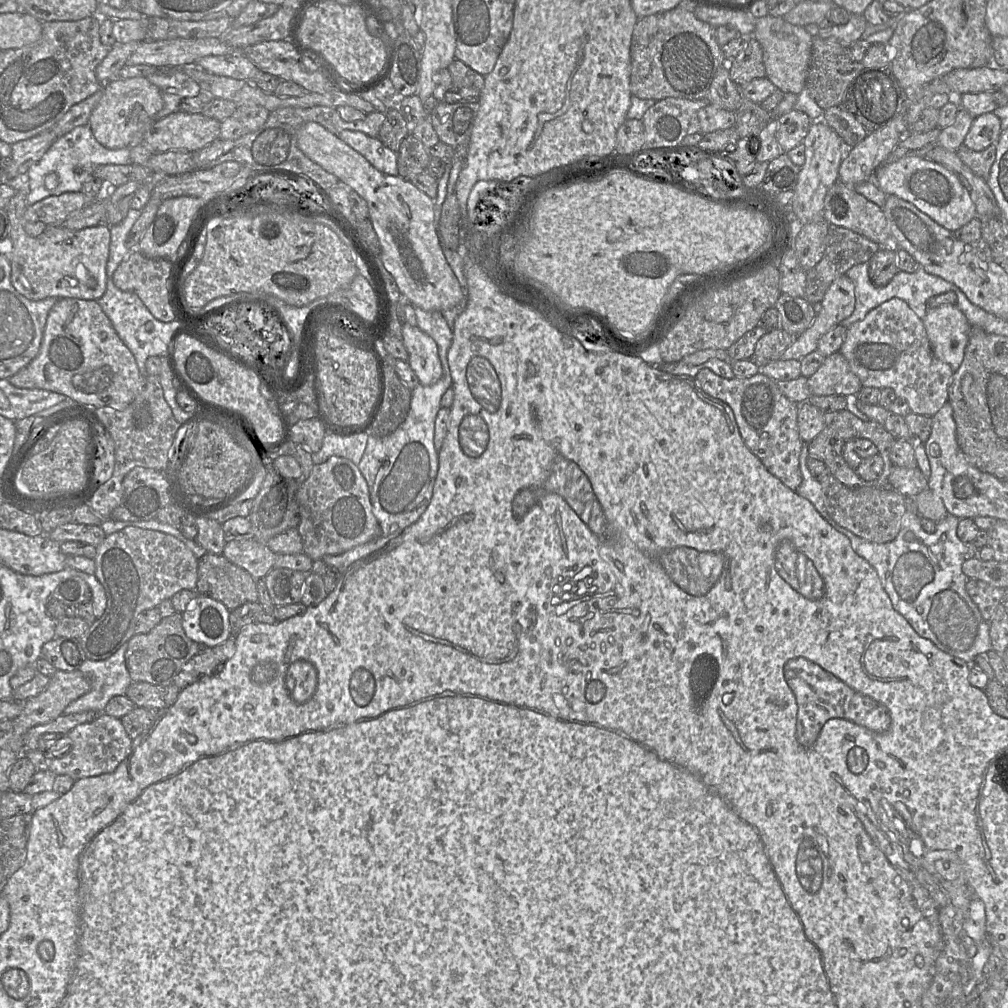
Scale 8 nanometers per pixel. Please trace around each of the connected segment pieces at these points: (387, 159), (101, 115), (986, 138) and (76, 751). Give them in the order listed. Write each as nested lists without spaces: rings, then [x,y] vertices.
[[[343,130],[335,134],[380,172],[397,176],[397,153],[389,149],[377,137],[370,137],[359,131]]]
[[[116,77],[102,88],[103,96],[90,115],[88,126],[103,146],[109,149],[131,148],[131,142],[152,126],[155,115],[163,108],[160,89],[147,77]]]
[[[984,113],[974,118],[963,144],[973,151],[982,151],[998,143],[1002,132],[1000,119],[993,113]]]
[[[100,713],[91,722],[77,725],[68,737],[72,740],[71,749],[62,757],[48,759],[48,769],[56,775],[68,775],[75,780],[113,772],[129,755],[133,743],[122,721],[106,713]]]

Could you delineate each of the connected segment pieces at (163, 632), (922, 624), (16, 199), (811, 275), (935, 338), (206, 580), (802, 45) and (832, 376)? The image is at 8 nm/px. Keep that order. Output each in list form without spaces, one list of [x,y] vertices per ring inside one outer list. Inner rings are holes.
[[[176,611],[173,615],[162,618],[148,633],[134,634],[127,643],[125,662],[132,682],[148,682],[164,688],[174,685],[176,676],[193,656],[201,653],[206,648],[211,648],[186,636],[182,626],[182,613]]]
[[[804,442],[799,457],[802,482],[795,492],[808,499],[833,528],[847,536],[855,552],[875,568],[893,607],[906,618],[917,634],[968,664],[972,664],[978,654],[990,651],[989,622],[983,619],[966,590],[969,578],[962,570],[966,560],[965,543],[957,535],[961,519],[948,513],[937,522],[936,530],[928,533],[922,528],[918,513],[906,511],[900,532],[894,540],[886,543],[865,540],[840,526],[829,515],[823,502],[822,486],[807,466],[808,456],[808,443]]]
[[[25,175],[25,178],[22,178],[15,183],[3,183],[3,184],[9,184],[16,189],[15,194],[10,199],[8,206],[6,207],[6,212],[7,212],[9,223],[10,223],[10,231],[9,231],[9,241],[8,241],[8,244],[5,246],[5,248],[8,249],[9,261],[11,264],[10,280],[11,280],[11,284],[15,288],[15,290],[18,293],[20,293],[21,295],[23,295],[24,297],[26,297],[27,299],[35,300],[35,301],[42,300],[47,297],[55,297],[58,299],[61,299],[61,298],[78,298],[78,299],[85,299],[85,300],[100,299],[106,291],[106,282],[107,282],[106,266],[107,266],[107,261],[108,261],[108,257],[109,257],[110,240],[111,240],[110,226],[100,224],[97,226],[86,227],[86,228],[80,229],[80,230],[69,230],[69,229],[63,227],[62,225],[50,225],[50,226],[46,227],[46,229],[43,231],[43,233],[41,235],[39,235],[37,237],[31,237],[31,236],[27,235],[26,232],[24,231],[24,224],[25,224],[24,212],[27,207],[26,197],[29,193],[29,186],[26,181],[26,175]],[[88,272],[92,276],[94,276],[97,280],[97,285],[95,288],[88,288],[86,286],[86,279],[88,277]]]
[[[829,225],[827,244],[822,259],[806,274],[804,298],[812,305],[819,305],[831,283],[857,264],[869,262],[881,248],[877,243],[847,228]]]
[[[946,304],[923,311],[922,321],[934,355],[957,371],[972,328],[966,316],[956,304]]]
[[[206,552],[198,559],[198,595],[222,602],[230,611],[246,602],[257,602],[256,580],[223,555]]]
[[[782,16],[755,19],[753,37],[761,44],[766,77],[784,93],[799,94],[805,87],[814,33],[810,28],[789,23]]]
[[[840,351],[826,356],[817,371],[807,379],[812,395],[840,395],[856,397],[862,388],[860,379],[852,371]]]

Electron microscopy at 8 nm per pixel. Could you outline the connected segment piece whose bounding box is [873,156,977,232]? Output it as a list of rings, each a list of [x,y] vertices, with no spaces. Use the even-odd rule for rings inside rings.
[[[907,156],[883,164],[875,171],[873,181],[885,195],[894,195],[910,202],[950,232],[954,232],[977,217],[970,194],[959,178],[942,165],[926,158]]]

